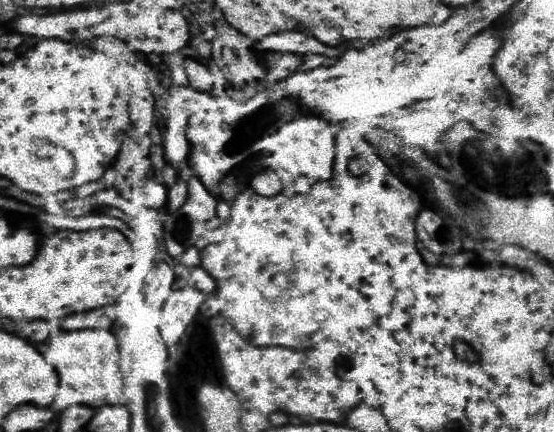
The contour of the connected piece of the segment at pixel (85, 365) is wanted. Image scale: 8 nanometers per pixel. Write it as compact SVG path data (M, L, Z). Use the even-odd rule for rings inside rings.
M109 330L61 332L47 342L45 358L59 372L59 402L81 404L89 408L125 404L123 374L119 370L119 344Z

